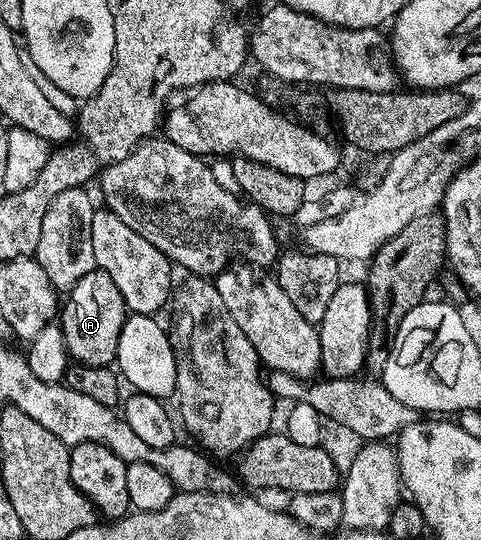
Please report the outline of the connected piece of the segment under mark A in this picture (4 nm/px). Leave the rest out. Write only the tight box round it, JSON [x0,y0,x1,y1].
[61,268,128,366]

